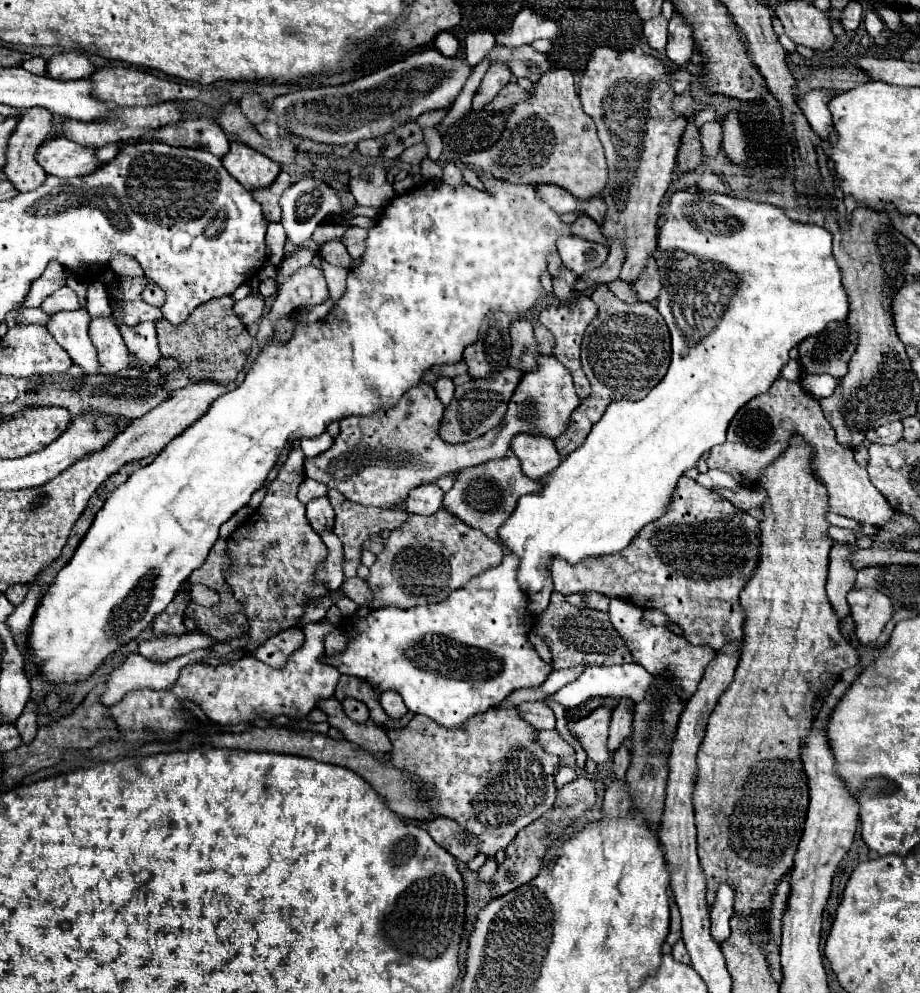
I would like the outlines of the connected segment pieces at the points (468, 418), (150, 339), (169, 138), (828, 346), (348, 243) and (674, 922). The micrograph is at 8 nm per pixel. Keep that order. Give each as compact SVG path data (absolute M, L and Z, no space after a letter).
M508 366L502 372L492 374L490 378L474 378L462 386L456 386L454 398L446 406L444 418L440 422L440 430L438 430L440 438L448 444L468 442L468 440L480 438L482 434L486 434L488 430L498 426L500 420L504 418L506 404L508 404L510 396L514 394L514 388L520 382L520 378L522 378L522 372Z
M118 322L118 330L120 330L130 354L134 358L138 358L138 370L142 370L142 372L154 370L158 360L162 358L160 350L158 350L154 322L142 322L142 324L130 326L130 328L122 326L122 322Z
M206 116L184 118L176 124L168 124L156 132L146 134L142 140L164 140L170 146L204 148L218 158L222 158L230 146L222 128L212 118Z
M830 322L826 330L800 342L800 360L808 374L832 374L842 378L848 370L848 360L858 346L858 332L850 330L848 322Z
M350 226L346 236L344 236L344 246L348 250L348 254L354 260L360 260L364 250L366 250L366 238L368 238L368 230L366 228L358 228L358 226Z
M670 896L670 932L668 932L666 942L668 942L668 944L676 944L680 938L682 938L682 930L680 930L680 912L678 912L678 906L676 906L674 898Z

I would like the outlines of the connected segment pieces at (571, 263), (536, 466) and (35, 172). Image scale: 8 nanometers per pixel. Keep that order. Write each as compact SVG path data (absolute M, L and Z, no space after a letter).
M578 236L558 238L556 248L562 258L562 264L566 268L570 268L576 276L582 276L584 272L594 270L600 264L604 264L608 258L608 250L610 250L608 244L590 242L590 240L578 238Z
M516 434L512 438L512 450L522 462L522 472L528 478L544 480L560 464L560 454L552 440L534 434Z
M26 110L10 136L8 142L8 162L4 172L8 180L20 192L36 190L44 184L46 172L36 162L34 154L38 146L50 136L54 124L54 116L46 114L46 110Z

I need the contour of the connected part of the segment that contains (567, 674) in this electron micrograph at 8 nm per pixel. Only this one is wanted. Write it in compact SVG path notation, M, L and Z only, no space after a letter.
M576 666L576 668L570 668L570 670L554 670L554 672L548 676L548 680L540 686L542 698L548 696L548 694L554 694L554 692L558 692L562 686L574 682L574 680L582 674L582 668L584 668L584 666Z

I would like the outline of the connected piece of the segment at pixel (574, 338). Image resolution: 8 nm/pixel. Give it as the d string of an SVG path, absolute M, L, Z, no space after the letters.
M578 294L578 298L576 298L574 302L570 302L570 304L560 304L560 306L548 306L548 308L544 308L544 310L540 312L540 316L538 316L538 318L540 318L540 324L546 326L546 328L554 334L554 358L556 358L558 362L562 362L562 364L570 370L570 374L572 374L572 378L574 378L576 394L578 394L580 398L586 398L586 396L590 394L590 382L588 382L588 378L584 376L582 366L580 366L580 342L582 342L582 336L584 336L586 326L592 322L592 318L594 318L596 314L598 314L596 304L594 304L588 296Z

